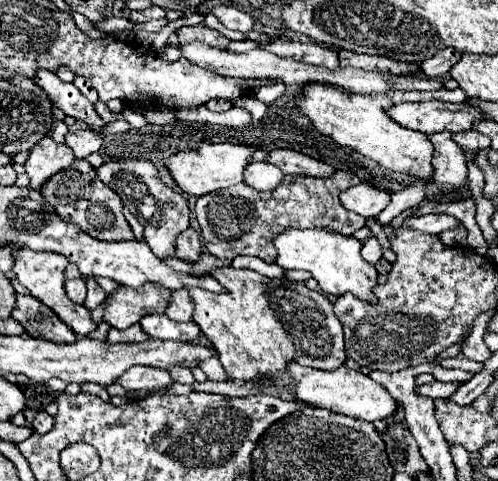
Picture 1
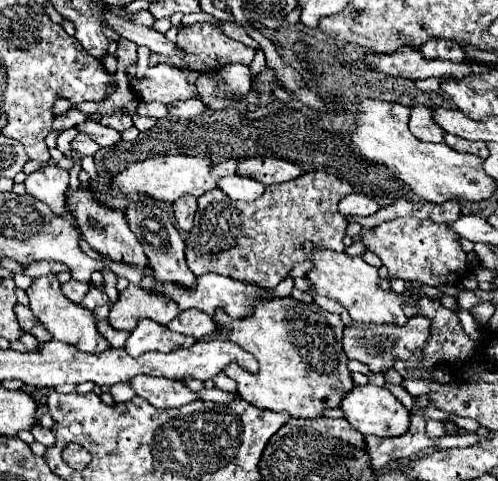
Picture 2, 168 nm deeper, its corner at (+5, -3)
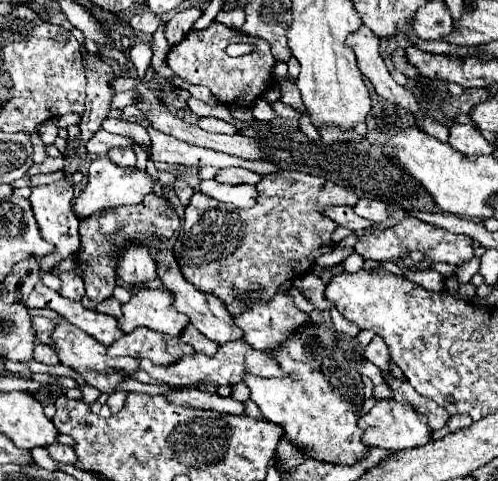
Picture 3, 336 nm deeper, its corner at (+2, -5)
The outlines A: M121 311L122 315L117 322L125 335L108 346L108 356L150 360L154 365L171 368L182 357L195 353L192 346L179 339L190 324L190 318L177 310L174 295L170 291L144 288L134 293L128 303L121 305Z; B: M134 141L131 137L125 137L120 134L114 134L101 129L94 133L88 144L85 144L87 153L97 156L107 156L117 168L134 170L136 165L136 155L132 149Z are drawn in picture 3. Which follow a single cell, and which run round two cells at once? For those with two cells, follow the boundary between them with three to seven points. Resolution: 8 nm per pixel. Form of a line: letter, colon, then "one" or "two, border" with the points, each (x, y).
A: two, border (124, 333), (131, 331), (137, 326), (145, 326), (178, 338)
B: two, border (131, 148), (127, 145), (114, 147), (107, 155)

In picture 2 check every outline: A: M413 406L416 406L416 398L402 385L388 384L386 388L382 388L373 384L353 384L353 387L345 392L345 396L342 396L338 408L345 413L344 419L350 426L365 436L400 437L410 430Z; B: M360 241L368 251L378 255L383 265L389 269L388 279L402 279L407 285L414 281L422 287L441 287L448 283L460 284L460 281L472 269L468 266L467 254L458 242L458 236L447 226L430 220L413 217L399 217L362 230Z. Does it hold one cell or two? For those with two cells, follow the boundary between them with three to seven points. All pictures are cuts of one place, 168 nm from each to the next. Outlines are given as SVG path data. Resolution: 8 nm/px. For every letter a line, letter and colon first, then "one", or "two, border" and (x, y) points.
A: two, border (386, 387), (398, 400), (410, 412)
B: one

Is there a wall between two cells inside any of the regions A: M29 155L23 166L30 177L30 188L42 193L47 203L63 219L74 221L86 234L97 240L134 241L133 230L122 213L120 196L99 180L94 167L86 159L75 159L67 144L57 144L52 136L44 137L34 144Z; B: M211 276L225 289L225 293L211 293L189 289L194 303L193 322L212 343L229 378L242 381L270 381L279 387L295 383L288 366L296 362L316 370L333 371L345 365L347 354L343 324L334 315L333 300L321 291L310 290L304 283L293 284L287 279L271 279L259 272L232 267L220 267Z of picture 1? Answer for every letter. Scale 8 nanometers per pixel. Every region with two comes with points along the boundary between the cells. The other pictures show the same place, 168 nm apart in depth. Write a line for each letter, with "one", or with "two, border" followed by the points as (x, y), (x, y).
A: two, border (74, 158), (41, 187), (41, 192)
B: one

